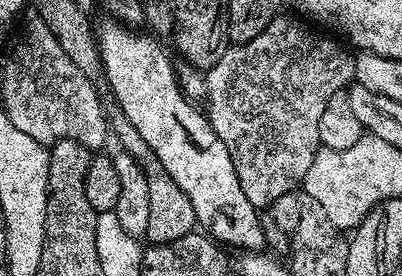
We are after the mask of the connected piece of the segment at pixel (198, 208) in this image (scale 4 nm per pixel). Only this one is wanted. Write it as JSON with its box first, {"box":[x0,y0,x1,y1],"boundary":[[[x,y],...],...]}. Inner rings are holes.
{"box":[96,19,265,251],"boundary":[[[114,19],[105,20],[96,25],[104,81],[110,84],[118,100],[117,108],[130,120],[132,127],[140,131],[140,139],[152,147],[176,187],[188,195],[198,225],[223,246],[235,245],[238,251],[265,250],[259,210],[248,203],[248,195],[244,195],[240,179],[236,179],[236,167],[232,167],[232,155],[228,155],[224,139],[212,131],[205,112],[179,89],[175,62],[166,58],[153,36],[131,31]]]}

